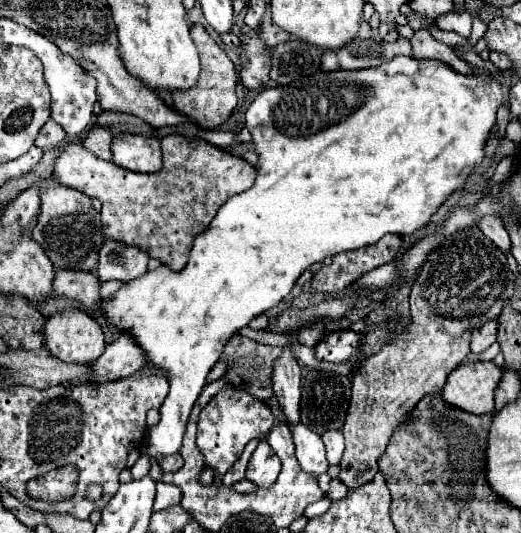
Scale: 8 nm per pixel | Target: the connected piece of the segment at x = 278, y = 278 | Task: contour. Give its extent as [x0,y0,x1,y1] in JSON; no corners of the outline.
[93,57,503,463]

